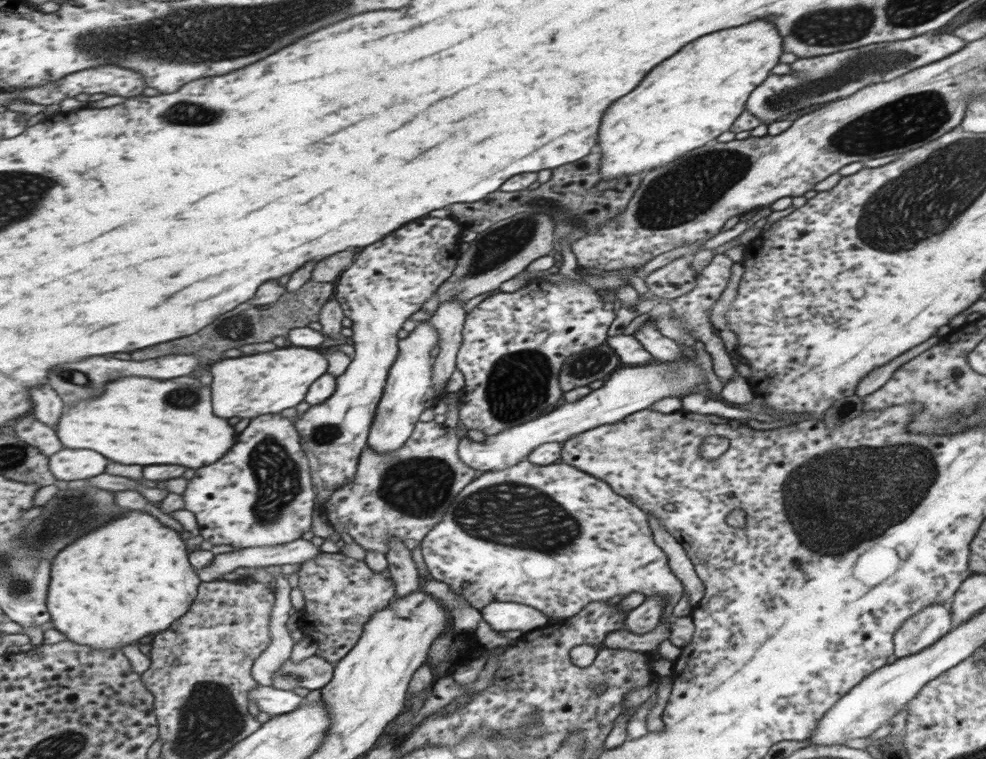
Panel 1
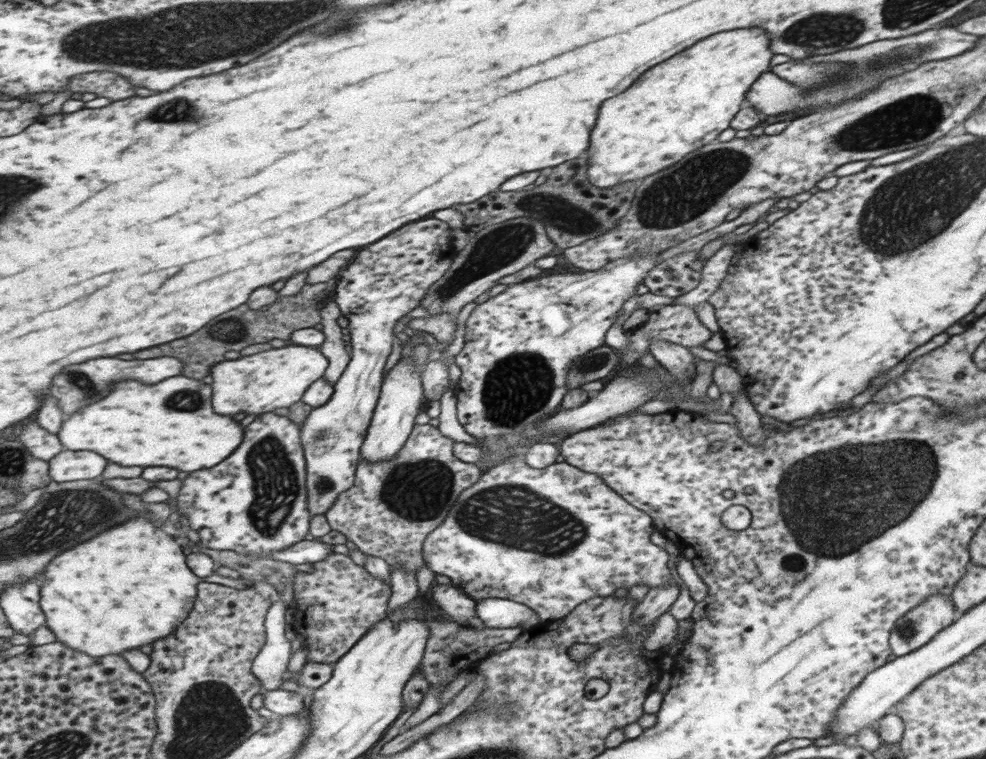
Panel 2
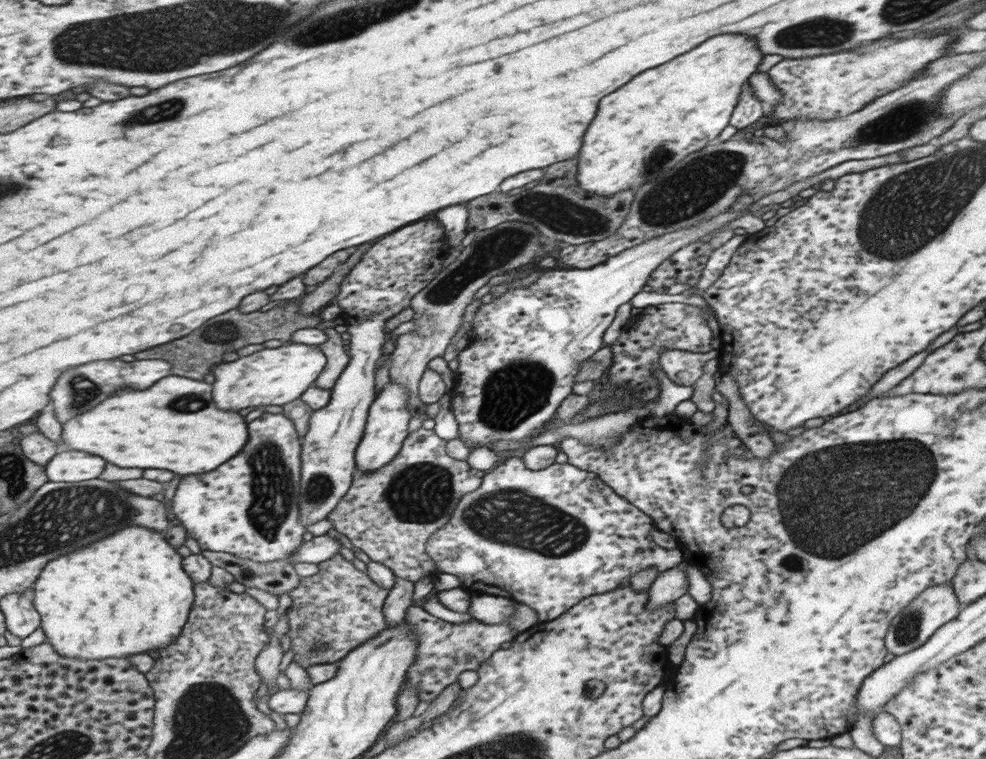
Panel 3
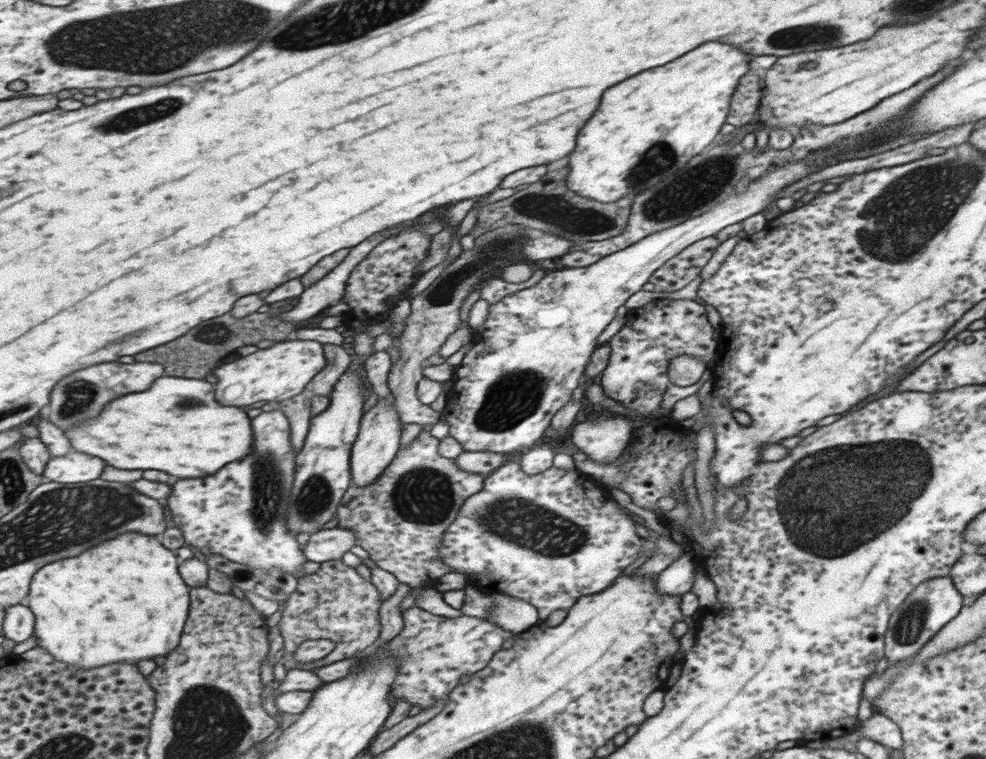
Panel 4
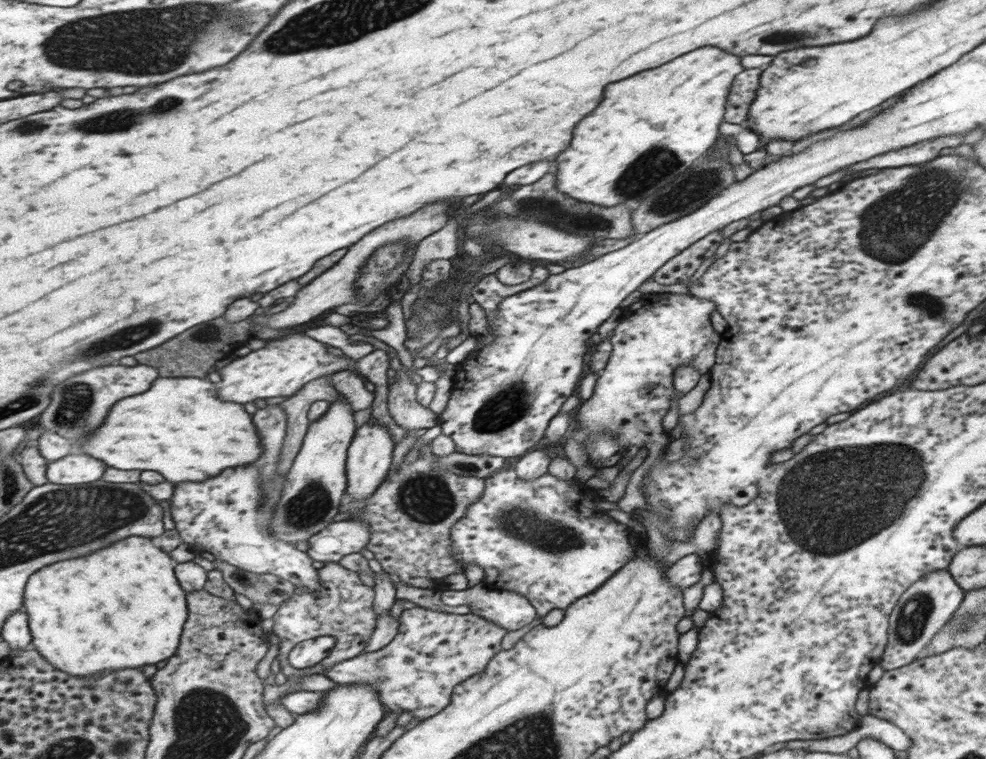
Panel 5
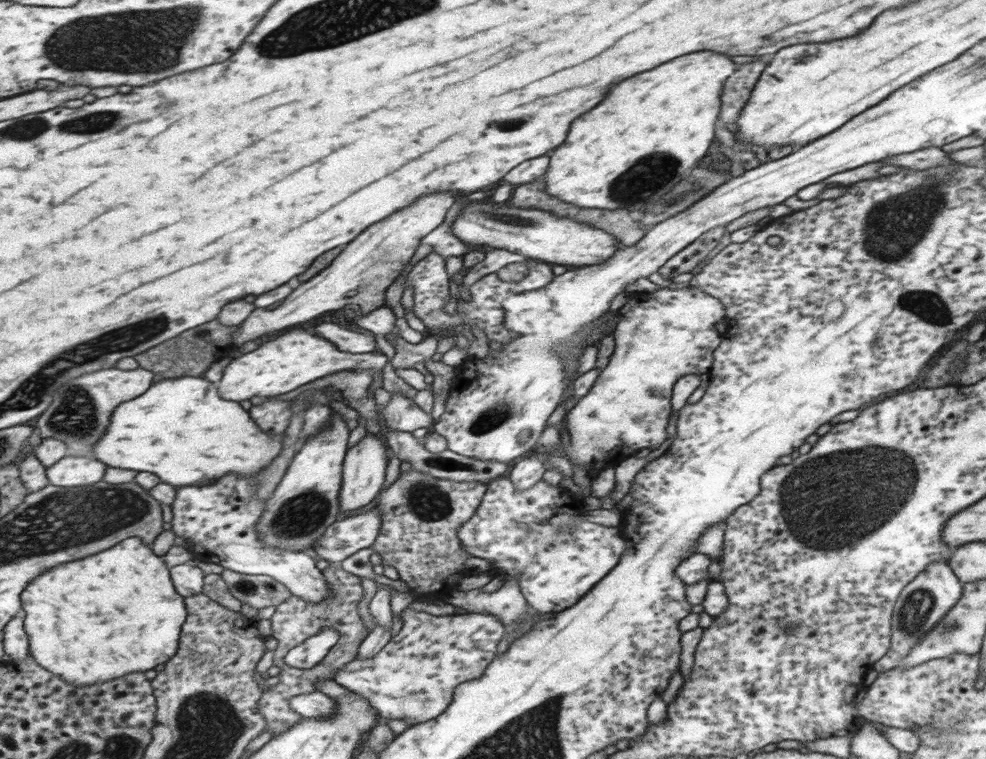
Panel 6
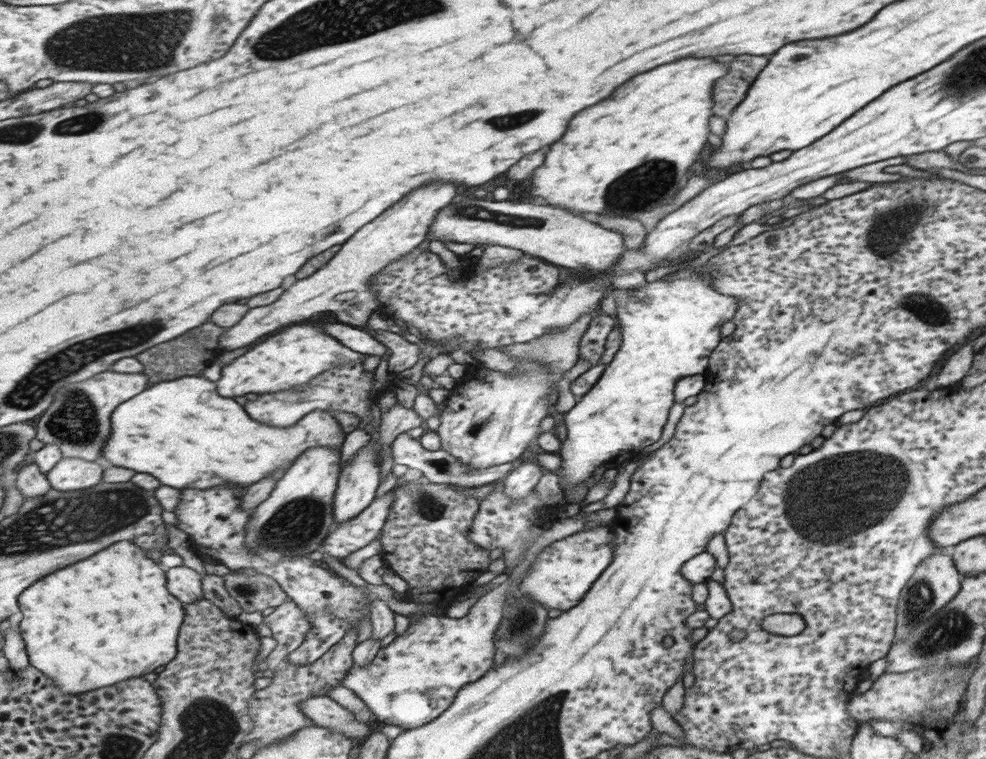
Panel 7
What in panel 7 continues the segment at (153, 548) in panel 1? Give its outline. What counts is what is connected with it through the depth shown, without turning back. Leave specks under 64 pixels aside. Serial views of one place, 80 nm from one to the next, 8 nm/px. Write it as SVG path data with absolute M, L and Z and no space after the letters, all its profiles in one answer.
M119 542L113 544L109 550L103 550L83 562L77 562L73 566L67 566L51 576L45 576L43 580L39 580L39 584L33 584L31 588L27 588L22 592L21 599L17 604L21 606L23 620L19 624L23 638L27 643L28 655L30 656L30 664L50 676L56 685L66 693L85 694L86 692L113 686L114 684L126 681L133 677L141 677L143 674L152 673L159 666L169 664L178 655L179 650L179 635L182 630L182 625L185 623L186 607L185 605L170 591L168 587L167 573L161 570L162 566L157 564L155 560L151 560L147 556L147 552L143 548L137 548L135 542Z

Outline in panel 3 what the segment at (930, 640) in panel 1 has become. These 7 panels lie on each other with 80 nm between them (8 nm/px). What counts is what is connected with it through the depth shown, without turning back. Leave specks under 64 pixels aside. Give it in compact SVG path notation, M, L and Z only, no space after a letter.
M949 582L926 588L902 612L899 612L895 619L891 620L889 630L886 631L887 650L892 657L896 657L921 647L939 627L953 621L959 612L958 599Z

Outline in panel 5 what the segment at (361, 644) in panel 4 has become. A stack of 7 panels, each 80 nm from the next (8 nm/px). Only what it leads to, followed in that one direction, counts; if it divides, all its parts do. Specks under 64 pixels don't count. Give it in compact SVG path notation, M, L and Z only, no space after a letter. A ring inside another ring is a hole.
M338 562L325 563L318 570L320 587L312 591L307 587L297 587L295 594L280 605L279 610L272 618L273 632L278 636L280 649L277 655L281 671L288 676L308 674L326 674L326 670L343 661L355 658L365 652L367 642L377 624L374 611L374 589L363 585L359 573L341 566ZM320 636L334 636L337 645L332 653L315 666L298 669L290 663L291 651L299 643Z

